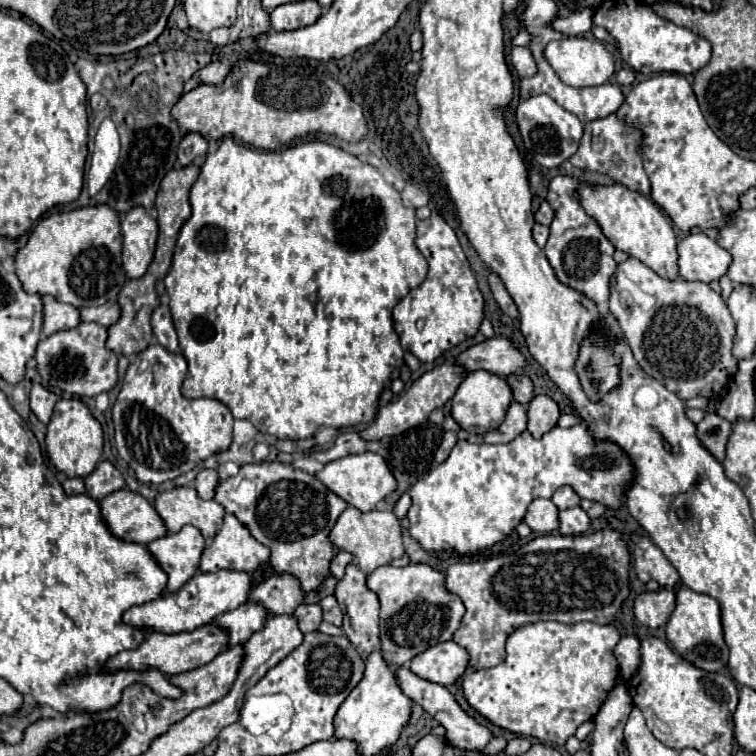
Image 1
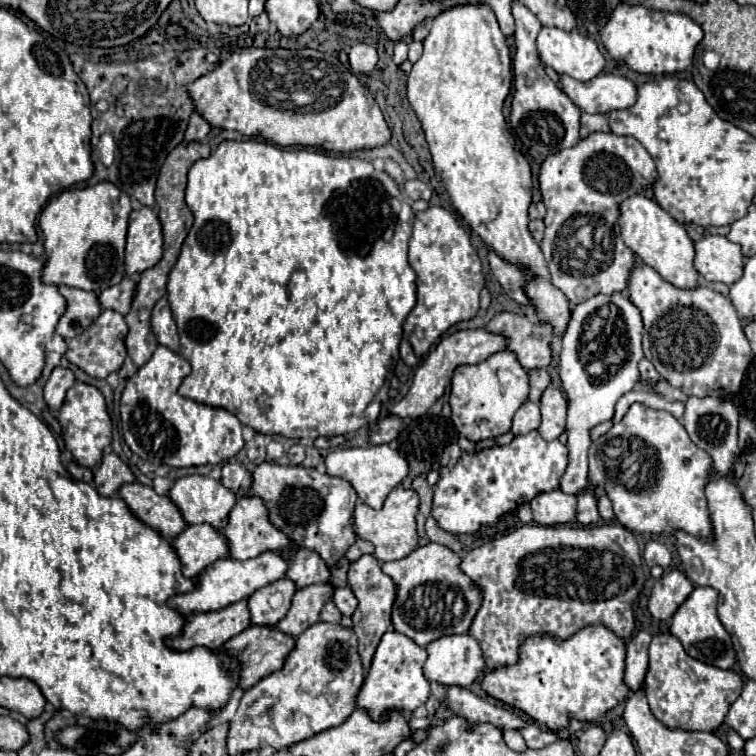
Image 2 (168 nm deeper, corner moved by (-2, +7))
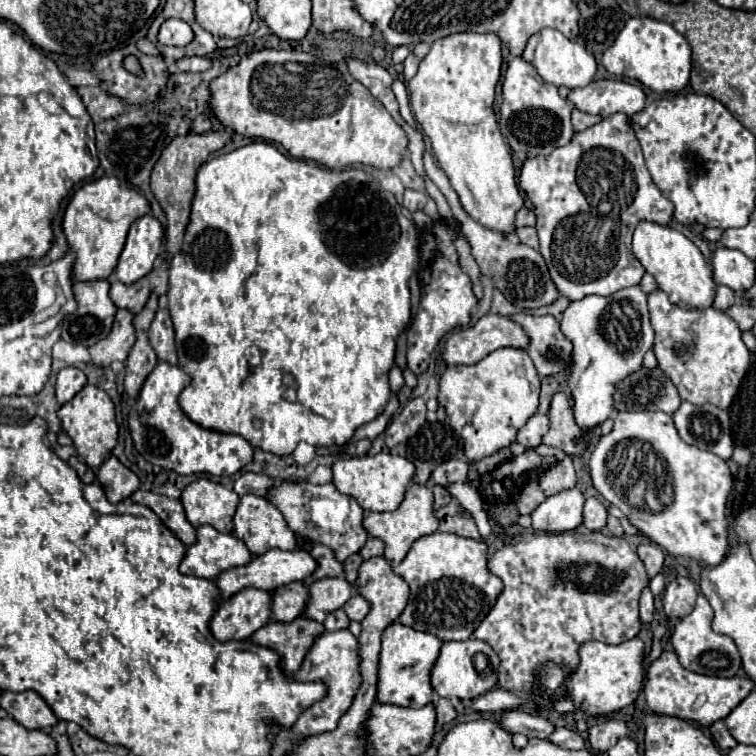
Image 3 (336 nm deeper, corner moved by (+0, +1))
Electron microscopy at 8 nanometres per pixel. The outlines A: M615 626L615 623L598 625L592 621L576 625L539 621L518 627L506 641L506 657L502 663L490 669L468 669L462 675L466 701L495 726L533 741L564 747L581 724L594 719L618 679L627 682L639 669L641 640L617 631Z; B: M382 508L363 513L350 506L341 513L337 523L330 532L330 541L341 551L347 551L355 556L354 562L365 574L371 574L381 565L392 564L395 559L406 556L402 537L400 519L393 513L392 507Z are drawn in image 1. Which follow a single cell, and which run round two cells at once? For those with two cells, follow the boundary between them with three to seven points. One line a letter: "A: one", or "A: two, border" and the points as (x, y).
A: two, border (623, 634), (613, 650), (614, 657), (619, 665), (620, 677)
B: one

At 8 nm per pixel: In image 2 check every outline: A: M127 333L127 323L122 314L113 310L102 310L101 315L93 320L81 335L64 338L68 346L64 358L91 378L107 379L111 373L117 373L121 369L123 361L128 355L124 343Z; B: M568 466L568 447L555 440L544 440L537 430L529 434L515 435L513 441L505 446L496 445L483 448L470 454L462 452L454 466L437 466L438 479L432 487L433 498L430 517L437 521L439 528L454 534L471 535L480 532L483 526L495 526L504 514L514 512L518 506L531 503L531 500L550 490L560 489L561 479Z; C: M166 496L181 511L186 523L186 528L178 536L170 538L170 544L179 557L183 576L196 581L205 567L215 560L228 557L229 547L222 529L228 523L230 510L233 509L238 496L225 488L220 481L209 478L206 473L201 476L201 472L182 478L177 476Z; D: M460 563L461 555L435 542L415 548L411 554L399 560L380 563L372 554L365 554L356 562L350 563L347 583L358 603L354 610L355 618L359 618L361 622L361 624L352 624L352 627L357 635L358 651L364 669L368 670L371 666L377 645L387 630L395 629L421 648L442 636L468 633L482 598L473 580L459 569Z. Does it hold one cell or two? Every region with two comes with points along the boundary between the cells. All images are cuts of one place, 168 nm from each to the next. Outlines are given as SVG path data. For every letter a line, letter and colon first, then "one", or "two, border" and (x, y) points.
A: one
B: one
C: two, border (186, 525), (206, 522), (221, 531)
D: two, border (380, 563), (380, 568), (396, 586), (390, 613), (392, 628)

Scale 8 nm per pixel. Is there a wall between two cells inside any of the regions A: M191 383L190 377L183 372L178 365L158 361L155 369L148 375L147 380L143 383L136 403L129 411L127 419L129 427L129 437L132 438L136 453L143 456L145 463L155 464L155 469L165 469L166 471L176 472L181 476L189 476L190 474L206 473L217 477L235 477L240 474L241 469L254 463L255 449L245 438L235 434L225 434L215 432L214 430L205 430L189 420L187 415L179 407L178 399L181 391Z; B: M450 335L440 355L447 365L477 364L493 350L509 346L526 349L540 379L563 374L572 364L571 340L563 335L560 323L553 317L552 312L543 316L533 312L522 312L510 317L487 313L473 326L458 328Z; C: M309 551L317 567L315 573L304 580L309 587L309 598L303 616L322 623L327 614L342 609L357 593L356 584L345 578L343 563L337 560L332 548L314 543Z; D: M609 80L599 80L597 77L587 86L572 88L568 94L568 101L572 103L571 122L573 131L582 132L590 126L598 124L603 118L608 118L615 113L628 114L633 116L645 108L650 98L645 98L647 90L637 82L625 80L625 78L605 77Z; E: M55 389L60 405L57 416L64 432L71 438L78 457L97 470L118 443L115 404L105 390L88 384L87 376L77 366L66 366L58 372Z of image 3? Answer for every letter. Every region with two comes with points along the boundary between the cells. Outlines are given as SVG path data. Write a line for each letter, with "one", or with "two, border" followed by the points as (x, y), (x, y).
A: one
B: two, border (510, 317), (527, 335), (529, 342), (526, 349)
C: two, border (343, 575), (318, 577), (308, 585)
D: two, border (573, 106), (587, 113), (603, 117)
E: two, border (87, 382), (70, 400), (60, 405)

